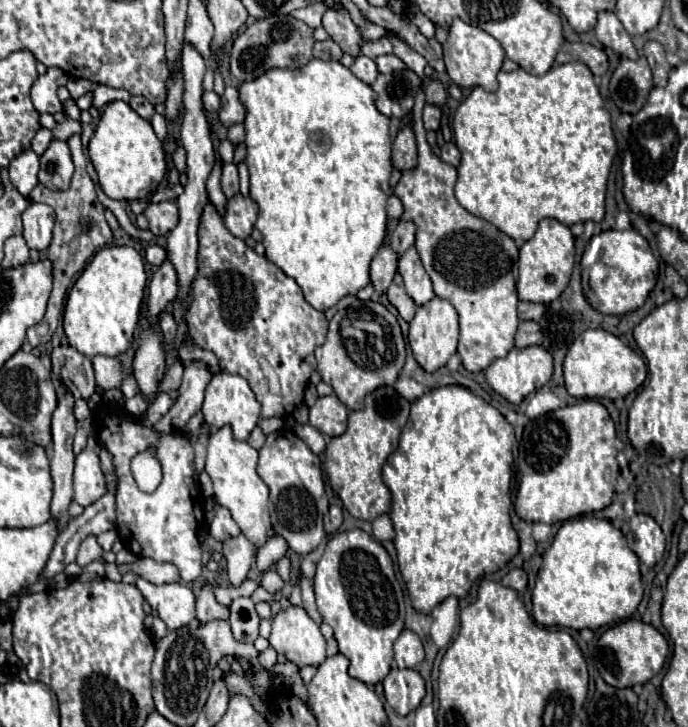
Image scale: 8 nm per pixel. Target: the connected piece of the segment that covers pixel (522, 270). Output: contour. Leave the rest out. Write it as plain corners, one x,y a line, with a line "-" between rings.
542,219
536,235
520,247
520,267
518,267
518,299
532,303
552,303
560,297
570,281
574,267
574,237
570,229
556,219

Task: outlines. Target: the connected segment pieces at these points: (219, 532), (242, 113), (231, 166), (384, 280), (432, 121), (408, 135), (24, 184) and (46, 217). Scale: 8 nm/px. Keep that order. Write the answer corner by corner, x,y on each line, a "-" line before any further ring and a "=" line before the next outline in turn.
218,507
216,515
210,523
208,533
216,539
216,541
226,541
226,537
238,537
240,527
236,525
236,521
232,519
230,511
226,507
=
228,85
224,95
222,95
222,107
218,111
218,117
220,121
230,127
234,123
242,123
244,117
246,117
246,107
242,105
240,101
240,93
238,93
238,87
232,87
=
224,163
222,167
222,189
226,197
238,193
238,167
236,163
=
386,245
382,247
374,259
372,259
372,265
370,265
370,283
374,285
374,295
380,297
386,293
386,289
390,287
392,283
392,277
398,269
398,257
394,255
394,251
=
424,105
424,127
426,129
438,129
440,127
440,117
442,117
442,109
438,105
=
412,121
398,131
394,145
392,145
392,161
394,161
394,167
400,171
414,167
414,163
416,163
416,137
414,137
414,129
412,129
=
32,149
20,153
10,161
8,171
10,181
18,189
18,193
22,193
22,197
28,197
30,191
38,185
38,155
=
30,203
30,207
22,213
24,221
24,239
30,249
38,249
40,253
48,249
52,241
54,227
54,209
44,203

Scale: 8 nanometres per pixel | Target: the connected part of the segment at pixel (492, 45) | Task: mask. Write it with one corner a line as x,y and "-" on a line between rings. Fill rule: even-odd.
458,17
454,19
448,39
444,43
444,63
446,63
446,71
448,71
450,79
458,87
484,87
486,91
498,89
496,75
502,67
502,61
504,61
504,49
492,35
488,35
486,31
482,31
474,25
464,23

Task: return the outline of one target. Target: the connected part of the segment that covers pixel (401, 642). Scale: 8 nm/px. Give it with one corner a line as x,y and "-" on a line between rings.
404,629
394,643
394,661
398,669
414,669
424,661
424,647
414,631

